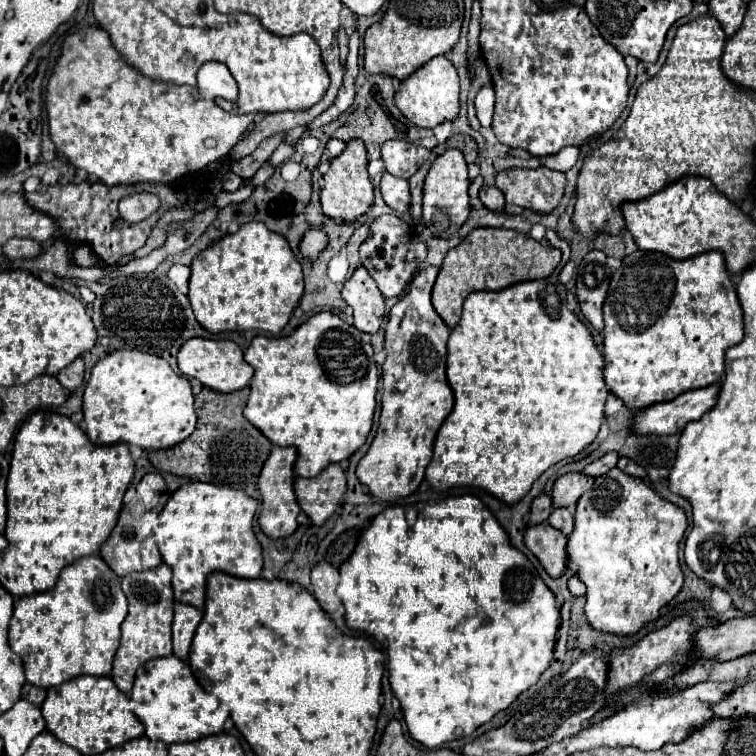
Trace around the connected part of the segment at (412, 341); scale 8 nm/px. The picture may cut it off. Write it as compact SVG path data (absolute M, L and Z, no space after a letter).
M427 266L411 280L407 294L391 308L385 326L387 358L381 376L383 408L371 448L357 466L357 478L367 486L375 502L393 502L419 488L433 456L435 434L453 408L453 392L445 376L449 328L439 314L435 314L431 304L431 290L437 272L437 266Z

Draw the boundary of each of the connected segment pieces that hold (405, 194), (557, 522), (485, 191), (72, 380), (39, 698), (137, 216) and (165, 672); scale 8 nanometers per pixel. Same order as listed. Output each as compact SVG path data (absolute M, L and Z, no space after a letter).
M389 172L383 174L381 178L381 194L383 194L383 200L389 208L393 208L397 214L401 212L407 212L409 208L409 182L403 180L403 178L397 178Z
M555 508L547 520L553 528L557 528L559 532L563 532L565 536L569 536L573 532L573 514L569 508Z
M483 186L483 188L479 190L479 200L483 202L483 206L485 206L487 210L497 212L497 214L501 214L503 208L505 208L505 198L503 198L503 194L499 192L499 188L495 188L495 186Z
M77 358L73 364L69 364L67 368L63 368L57 374L57 380L63 384L63 388L67 390L75 390L83 384L83 374L85 374L85 366L83 366L83 358Z
M25 684L23 686L23 692L21 692L21 698L23 700L27 700L27 702L35 702L37 706L41 706L43 704L43 700L45 700L45 690L43 688L37 688L37 686L31 686L31 684Z
M139 192L125 196L119 202L119 216L131 224L147 220L151 214L155 214L159 208L159 196L151 192Z
M173 654L167 658L155 658L139 668L131 690L131 710L145 726L145 736L165 744L193 742L203 736L221 734L223 724L229 718L229 708L213 694L205 692L195 680L189 664Z

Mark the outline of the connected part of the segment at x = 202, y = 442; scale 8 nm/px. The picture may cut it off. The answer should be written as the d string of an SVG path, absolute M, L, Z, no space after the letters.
M203 388L195 396L195 410L197 410L197 428L195 432L177 444L175 448L155 450L149 452L149 462L169 474L197 478L199 482L211 482L217 486L231 486L231 488L255 488L263 462L271 452L271 442L243 416L245 402L249 398L249 388L219 394L215 390Z

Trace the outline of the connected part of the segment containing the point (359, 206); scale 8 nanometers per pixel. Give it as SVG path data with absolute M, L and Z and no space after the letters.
M349 140L347 148L331 162L331 168L325 172L325 186L321 190L321 208L323 214L341 220L341 222L355 222L363 216L373 204L373 184L367 172L367 152L361 140Z

